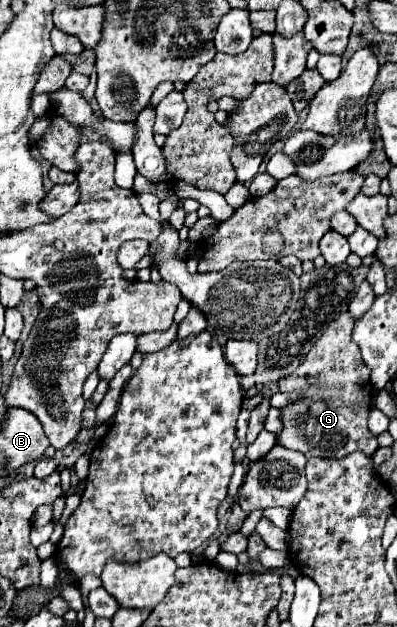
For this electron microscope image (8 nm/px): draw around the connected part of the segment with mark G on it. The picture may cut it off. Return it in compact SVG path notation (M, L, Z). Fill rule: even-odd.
M349 312L339 314L335 322L327 326L327 330L321 334L321 338L313 344L311 352L303 360L303 364L287 378L277 380L277 390L283 394L293 394L297 390L303 390L303 398L295 398L291 404L279 408L283 430L277 434L277 444L299 450L307 458L321 456L321 458L343 458L349 452L361 450L367 456L371 456L379 446L377 438L367 428L367 414L371 410L371 386L369 386L369 368L365 366L359 346L351 340L355 318Z

